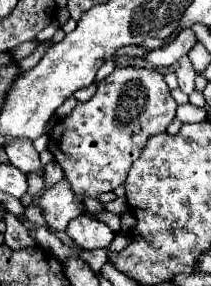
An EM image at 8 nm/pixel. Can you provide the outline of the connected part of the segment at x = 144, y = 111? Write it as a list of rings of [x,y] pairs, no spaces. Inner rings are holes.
[[[124,66],[116,68],[104,82],[98,84],[96,94],[88,102],[78,102],[74,112],[56,122],[50,132],[48,150],[54,154],[54,160],[64,170],[64,178],[72,184],[72,190],[82,200],[88,196],[98,196],[102,192],[112,192],[126,180],[126,174],[132,162],[142,154],[142,146],[146,146],[148,138],[160,132],[166,132],[168,124],[176,116],[176,100],[170,94],[170,88],[164,80],[164,74],[158,70],[138,68],[138,66]]]

